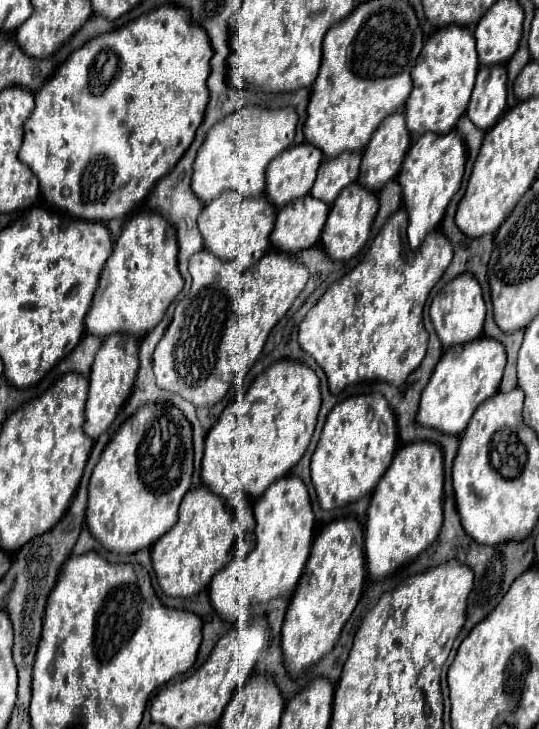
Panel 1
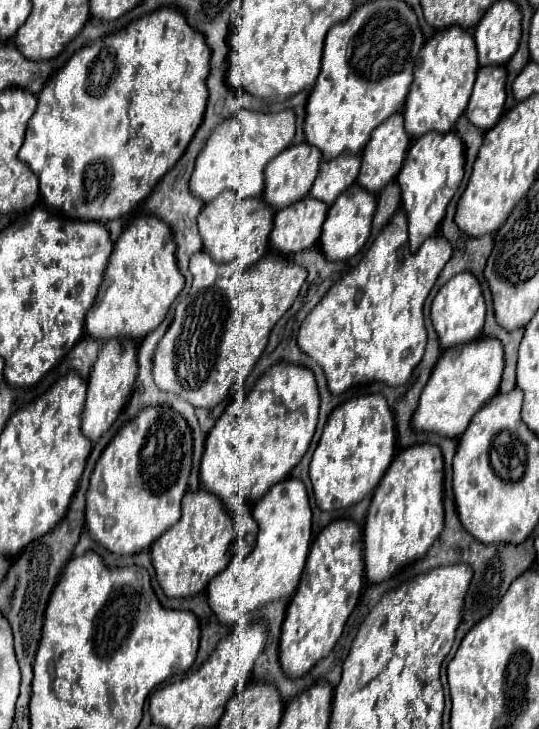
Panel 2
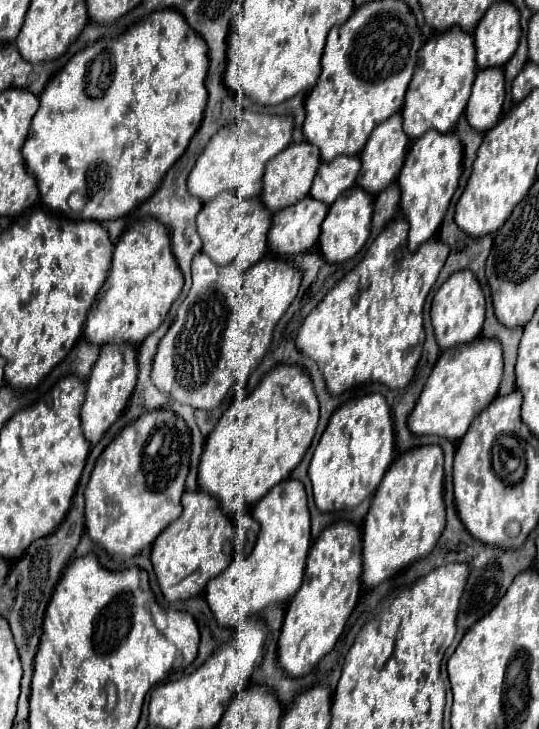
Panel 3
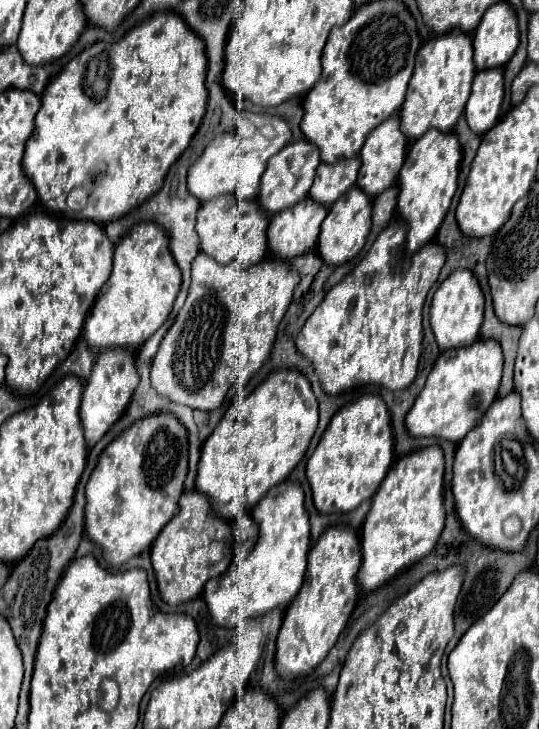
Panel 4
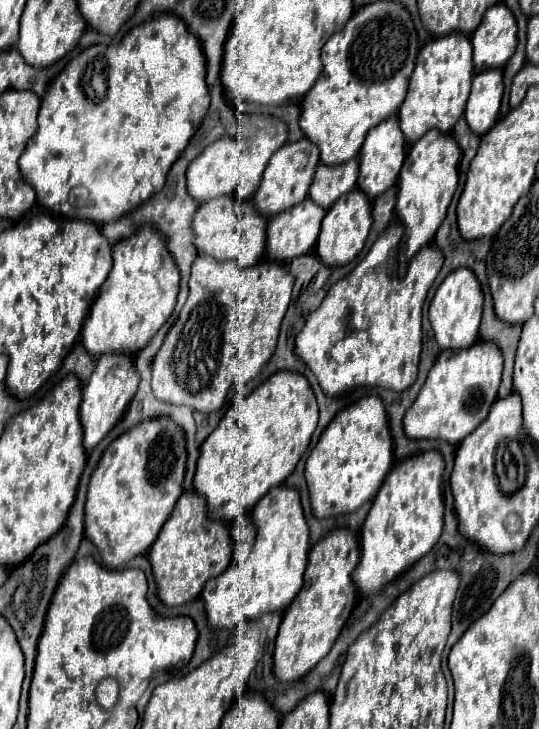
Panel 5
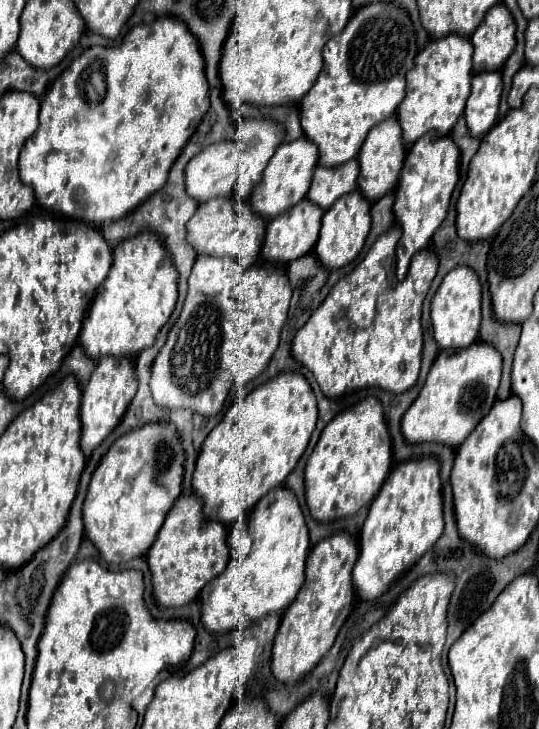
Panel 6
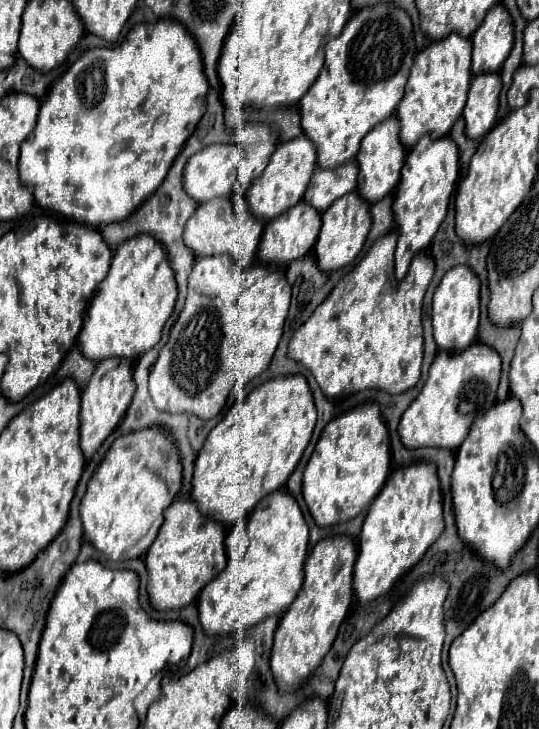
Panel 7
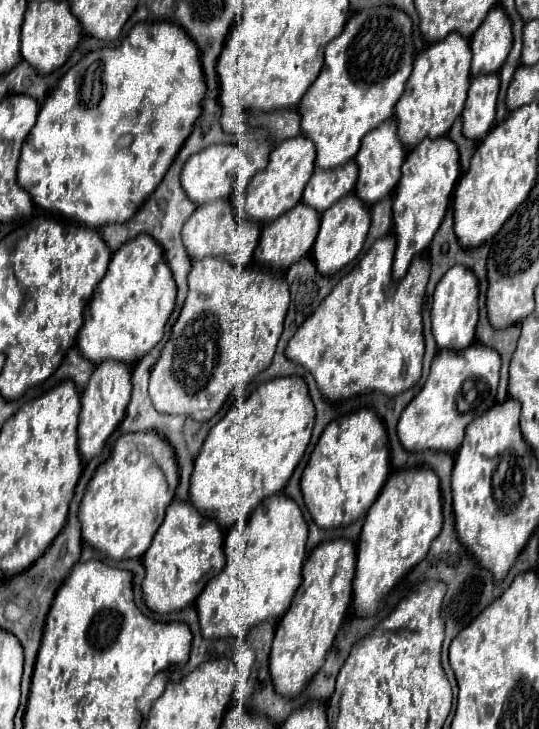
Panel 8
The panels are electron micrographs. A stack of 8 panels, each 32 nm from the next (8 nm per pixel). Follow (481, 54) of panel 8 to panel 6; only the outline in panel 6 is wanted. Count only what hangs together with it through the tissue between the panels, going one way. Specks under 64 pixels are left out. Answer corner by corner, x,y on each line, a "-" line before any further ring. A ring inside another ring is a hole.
496,4
492,6
480,28
472,34
472,44
474,44
474,72
482,72
482,70
500,70
508,56
514,52
514,46
516,46
516,24
514,24
514,18
512,14
508,12
508,8
504,8
504,4

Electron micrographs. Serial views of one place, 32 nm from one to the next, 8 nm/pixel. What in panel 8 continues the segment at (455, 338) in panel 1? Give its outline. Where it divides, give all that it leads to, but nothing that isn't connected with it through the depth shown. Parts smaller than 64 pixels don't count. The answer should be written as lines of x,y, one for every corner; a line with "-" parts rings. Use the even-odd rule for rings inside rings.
452,266
436,286
434,292
434,322
432,334
438,348
462,350
474,342
478,324
478,278
466,266

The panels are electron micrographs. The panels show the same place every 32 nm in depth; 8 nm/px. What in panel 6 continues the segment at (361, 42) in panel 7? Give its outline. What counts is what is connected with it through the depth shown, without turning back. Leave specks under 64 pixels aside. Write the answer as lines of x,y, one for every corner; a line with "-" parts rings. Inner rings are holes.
392,2
358,8
346,28
324,46
324,68
300,102
300,124
318,146
320,166
340,166
358,156
370,128
396,114
406,96
406,76
414,68
416,34
408,12

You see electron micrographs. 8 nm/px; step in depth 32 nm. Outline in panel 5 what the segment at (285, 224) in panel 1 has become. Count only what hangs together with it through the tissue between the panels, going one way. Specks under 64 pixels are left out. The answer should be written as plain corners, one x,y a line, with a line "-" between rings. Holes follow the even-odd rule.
304,198
300,204
270,218
266,256
272,260
288,262
296,256
312,252
324,216
326,210
322,206
310,198

